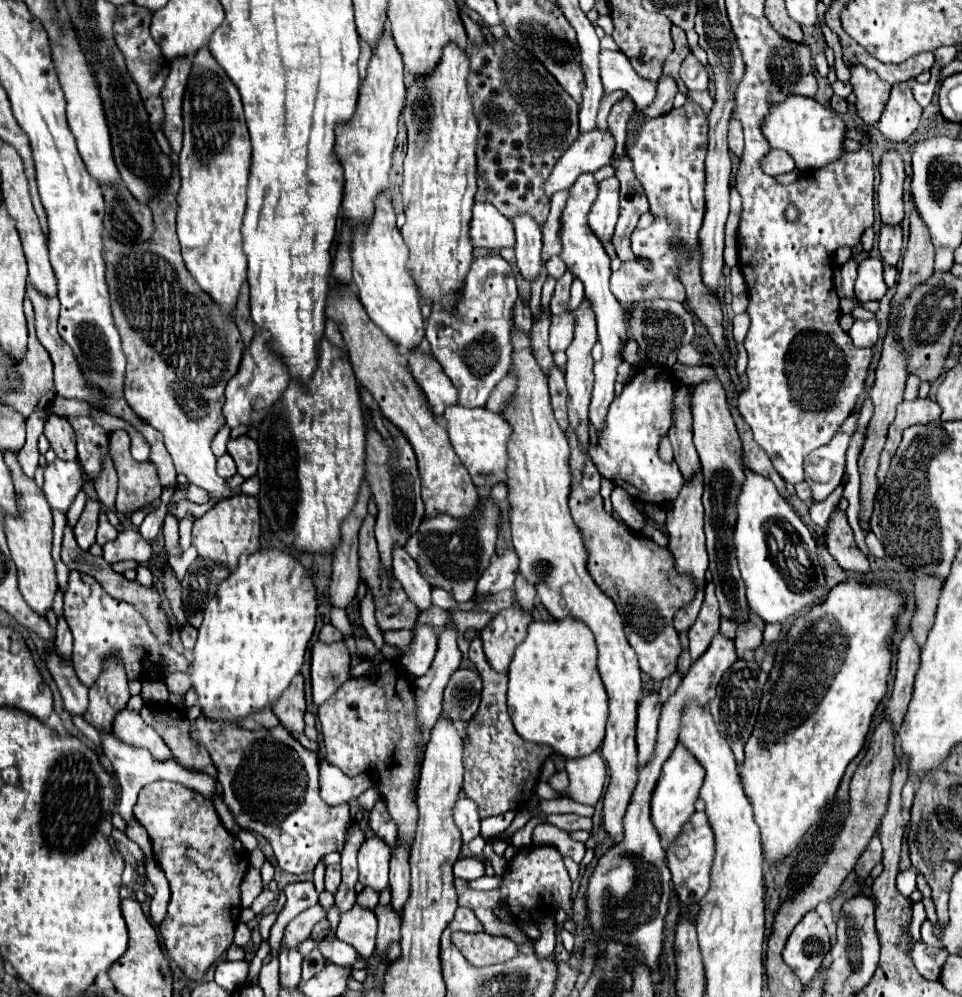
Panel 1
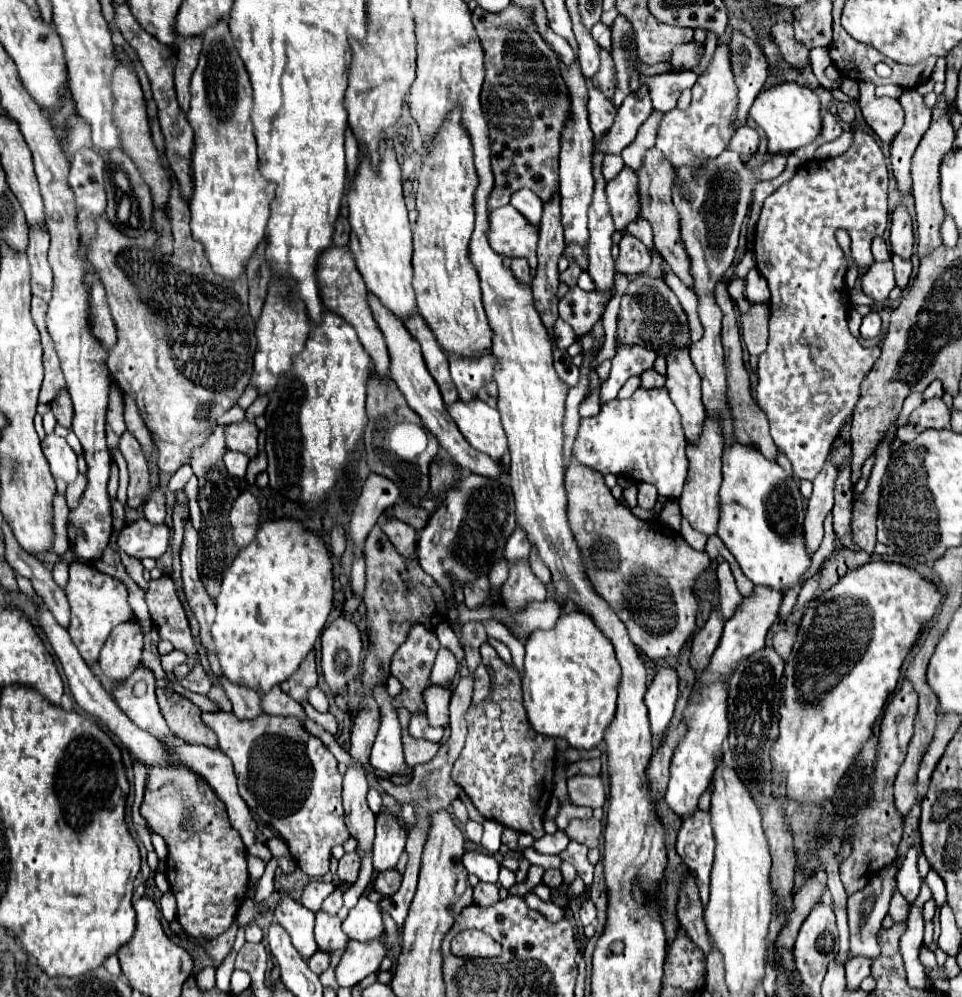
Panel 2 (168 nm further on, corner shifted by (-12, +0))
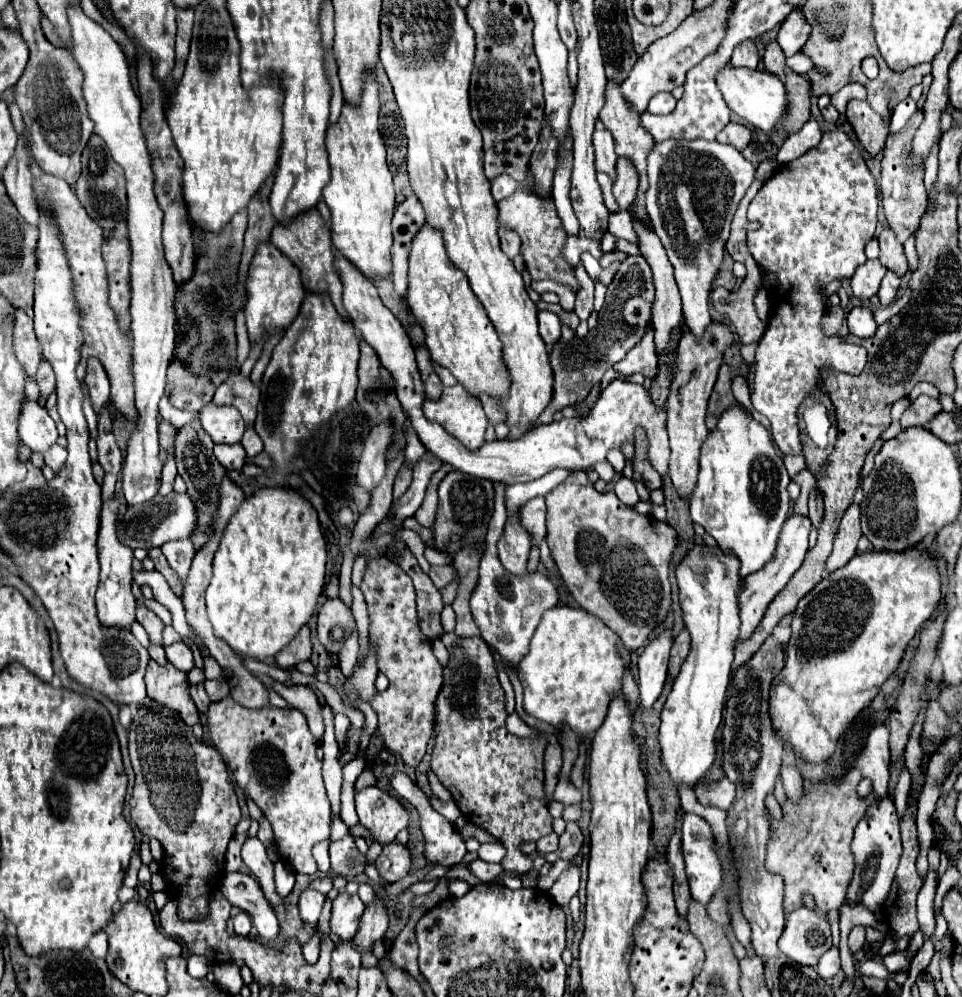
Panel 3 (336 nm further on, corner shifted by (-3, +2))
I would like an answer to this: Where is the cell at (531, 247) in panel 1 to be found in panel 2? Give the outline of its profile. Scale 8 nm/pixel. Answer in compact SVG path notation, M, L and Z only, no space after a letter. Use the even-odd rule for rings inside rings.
M528 188L518 190L518 192L512 196L510 204L512 204L520 214L524 214L524 218L526 218L530 224L540 226L540 218L542 218L542 208L544 208L544 204L540 202L540 198L536 198L536 194L532 194L532 190L528 190Z

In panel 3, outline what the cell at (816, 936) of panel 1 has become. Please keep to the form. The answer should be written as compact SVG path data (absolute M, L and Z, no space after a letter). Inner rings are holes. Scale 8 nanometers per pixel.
M799 908L795 912L791 912L787 916L787 922L785 922L785 930L779 938L779 950L795 960L797 964L807 964L807 966L815 966L817 960L821 958L823 952L827 952L831 948L831 930L829 930L829 924L825 920L819 918L817 912L809 910L809 908Z

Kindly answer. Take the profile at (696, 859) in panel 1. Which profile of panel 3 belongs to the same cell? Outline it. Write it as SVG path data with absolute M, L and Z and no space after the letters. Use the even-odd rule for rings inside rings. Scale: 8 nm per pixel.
M687 814L683 818L683 856L691 896L701 904L709 904L711 896L721 888L723 874L719 868L719 856L715 856L711 826L697 814Z

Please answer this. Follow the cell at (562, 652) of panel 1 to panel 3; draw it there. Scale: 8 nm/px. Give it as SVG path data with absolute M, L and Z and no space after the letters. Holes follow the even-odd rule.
M555 606L543 612L541 622L531 638L529 654L519 664L519 678L523 682L523 692L525 692L525 710L531 716L555 728L567 724L575 734L585 738L603 724L611 700L619 694L623 686L623 674L629 668L629 664L631 658L627 648L621 646L615 632L611 632L611 628L607 628L599 618L591 616L581 608Z

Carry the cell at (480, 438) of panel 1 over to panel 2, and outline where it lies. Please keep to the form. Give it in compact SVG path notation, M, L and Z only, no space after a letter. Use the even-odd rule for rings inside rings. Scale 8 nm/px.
M458 400L448 406L448 414L454 418L470 446L474 446L478 452L488 454L496 462L504 456L508 450L508 440L502 428L500 412L496 408L490 408L482 400L470 404Z

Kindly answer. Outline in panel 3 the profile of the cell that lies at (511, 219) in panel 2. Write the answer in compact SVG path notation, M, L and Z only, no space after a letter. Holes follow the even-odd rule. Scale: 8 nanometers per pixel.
M531 170L527 172L527 180L523 184L517 184L517 190L499 204L499 222L513 228L521 240L523 240L523 258L527 264L527 270L531 272L531 278L535 280L553 280L557 284L569 286L573 292L579 292L579 282L575 280L575 268L563 258L563 244L567 240L565 228L561 224L561 218L557 216L553 198L551 200L539 200L535 196L535 180L531 176Z

